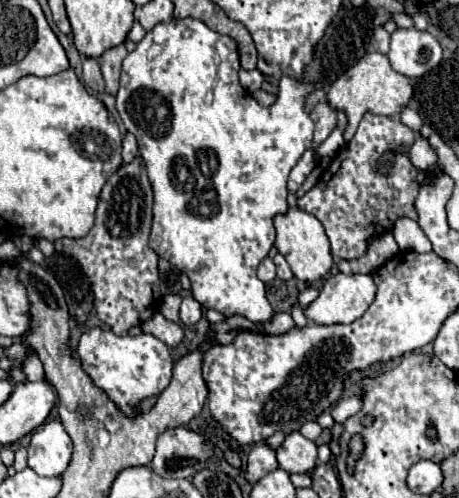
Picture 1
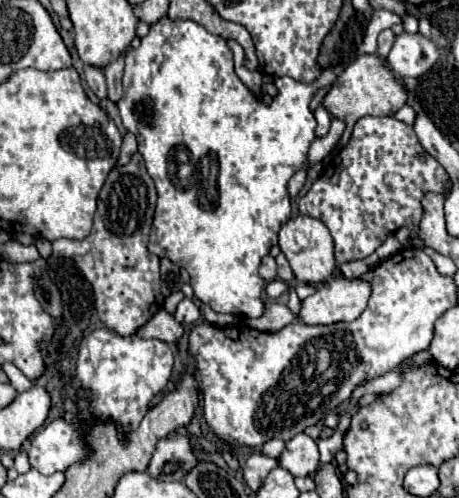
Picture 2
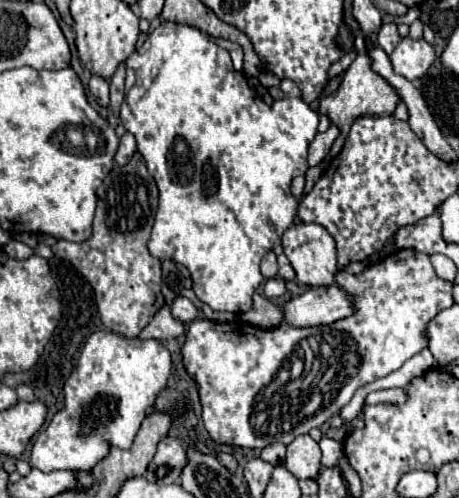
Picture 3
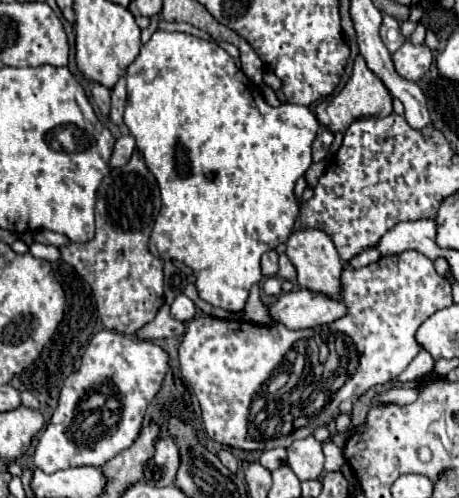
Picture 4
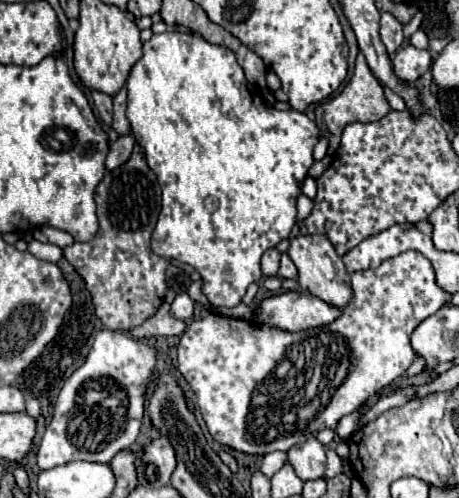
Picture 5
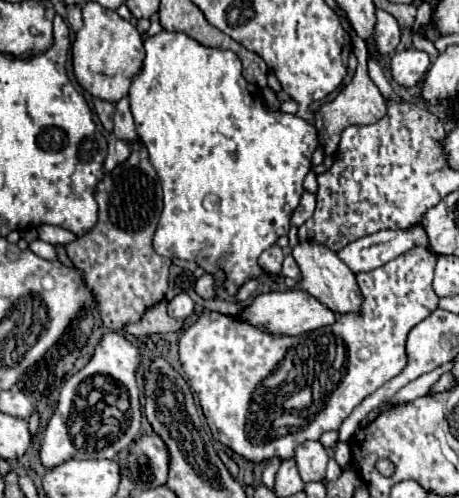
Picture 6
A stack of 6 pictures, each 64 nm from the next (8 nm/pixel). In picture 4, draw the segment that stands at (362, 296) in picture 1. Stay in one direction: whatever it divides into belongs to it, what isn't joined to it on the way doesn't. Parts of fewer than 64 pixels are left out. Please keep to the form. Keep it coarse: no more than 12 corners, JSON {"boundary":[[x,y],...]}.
{"boundary":[[292,290],[268,306],[286,328],[314,328],[346,314],[342,300]]}

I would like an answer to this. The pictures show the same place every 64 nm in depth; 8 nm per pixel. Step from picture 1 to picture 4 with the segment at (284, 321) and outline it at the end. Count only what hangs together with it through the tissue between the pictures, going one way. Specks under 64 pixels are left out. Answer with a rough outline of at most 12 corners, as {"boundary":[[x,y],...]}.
{"boundary":[[254,284],[246,304],[246,320],[272,324],[266,306],[258,298]]}

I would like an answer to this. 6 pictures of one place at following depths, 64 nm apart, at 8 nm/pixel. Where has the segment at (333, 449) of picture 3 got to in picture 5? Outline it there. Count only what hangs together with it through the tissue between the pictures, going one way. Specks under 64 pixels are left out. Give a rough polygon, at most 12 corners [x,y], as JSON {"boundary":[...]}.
{"boundary":[[332,448],[326,450],[328,468],[324,478],[342,472],[342,460]]}

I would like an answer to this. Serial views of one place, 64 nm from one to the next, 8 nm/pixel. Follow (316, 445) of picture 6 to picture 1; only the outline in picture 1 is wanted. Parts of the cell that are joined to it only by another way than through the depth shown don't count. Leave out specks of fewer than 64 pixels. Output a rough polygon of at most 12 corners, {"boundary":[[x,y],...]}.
{"boundary":[[300,432],[286,436],[278,464],[308,474],[318,464],[316,444]]}

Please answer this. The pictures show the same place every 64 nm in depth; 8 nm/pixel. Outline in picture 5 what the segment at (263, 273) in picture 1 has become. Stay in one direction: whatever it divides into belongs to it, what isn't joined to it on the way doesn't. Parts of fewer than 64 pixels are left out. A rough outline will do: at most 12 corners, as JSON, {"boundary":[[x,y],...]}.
{"boundary":[[270,248],[262,256],[264,276],[276,276],[280,252]]}

